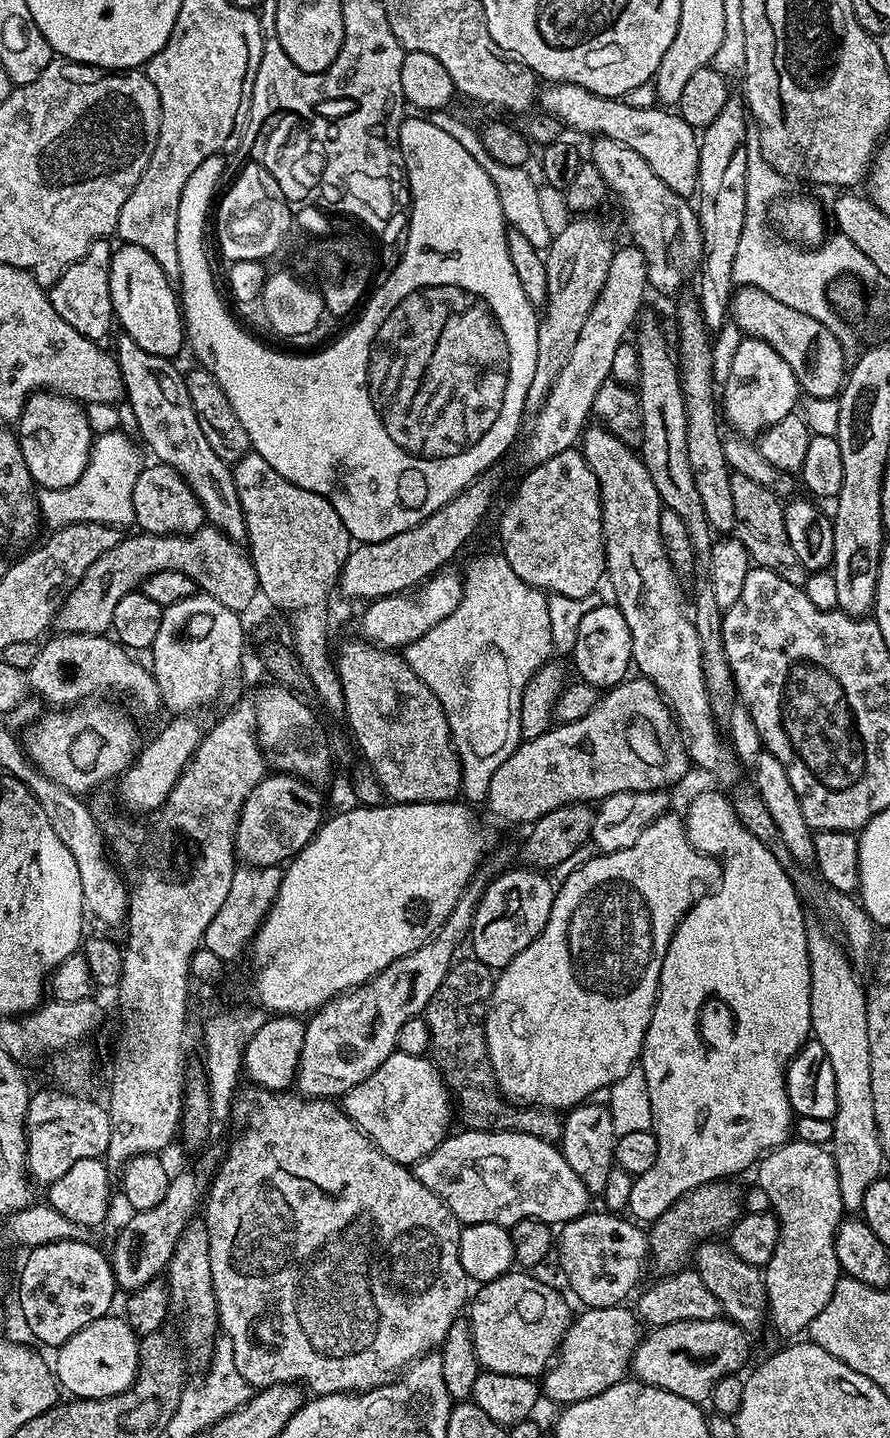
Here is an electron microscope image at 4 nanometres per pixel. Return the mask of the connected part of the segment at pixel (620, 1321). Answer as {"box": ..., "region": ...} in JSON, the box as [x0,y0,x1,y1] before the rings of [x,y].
{"box":[542,1307,642,1406],"region":[[[629,1307],[587,1308],[581,1313],[569,1324],[555,1360],[542,1376],[543,1395],[559,1406],[594,1398],[594,1394],[602,1394],[602,1390],[621,1384],[629,1375],[632,1355],[642,1339],[642,1321]]]}

